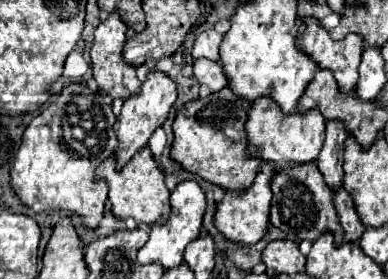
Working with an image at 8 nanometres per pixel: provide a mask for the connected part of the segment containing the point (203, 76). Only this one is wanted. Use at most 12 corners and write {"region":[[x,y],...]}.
{"region":[[194,60],[194,76],[212,92],[222,90],[228,78],[222,64]]}

